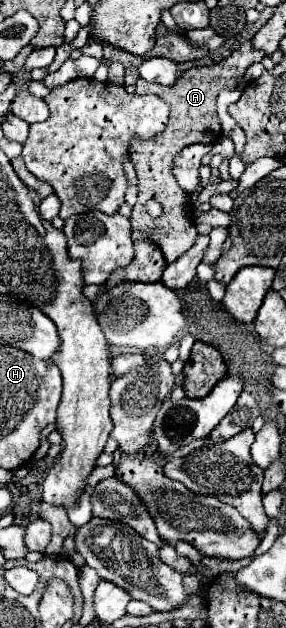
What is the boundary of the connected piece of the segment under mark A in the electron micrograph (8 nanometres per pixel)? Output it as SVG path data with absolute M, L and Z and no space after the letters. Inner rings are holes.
M246 40L242 42L228 58L224 58L218 64L212 66L200 66L200 68L190 68L178 76L174 86L158 86L152 82L146 82L144 78L136 80L136 94L156 94L170 106L170 120L166 130L160 136L154 136L150 140L130 140L130 160L136 168L138 174L138 202L132 208L130 224L132 224L132 236L134 240L156 240L160 244L160 250L164 252L164 258L168 262L174 262L180 254L184 254L196 240L198 232L194 222L184 214L184 208L188 206L184 190L176 184L176 178L172 176L172 156L180 152L180 148L186 148L194 142L216 142L222 134L220 120L216 114L216 96L224 88L236 88L236 80L244 74L244 70L262 60L266 54L258 52L252 48L252 42ZM146 200L158 200L164 208L164 214L160 218L152 218L146 212Z

